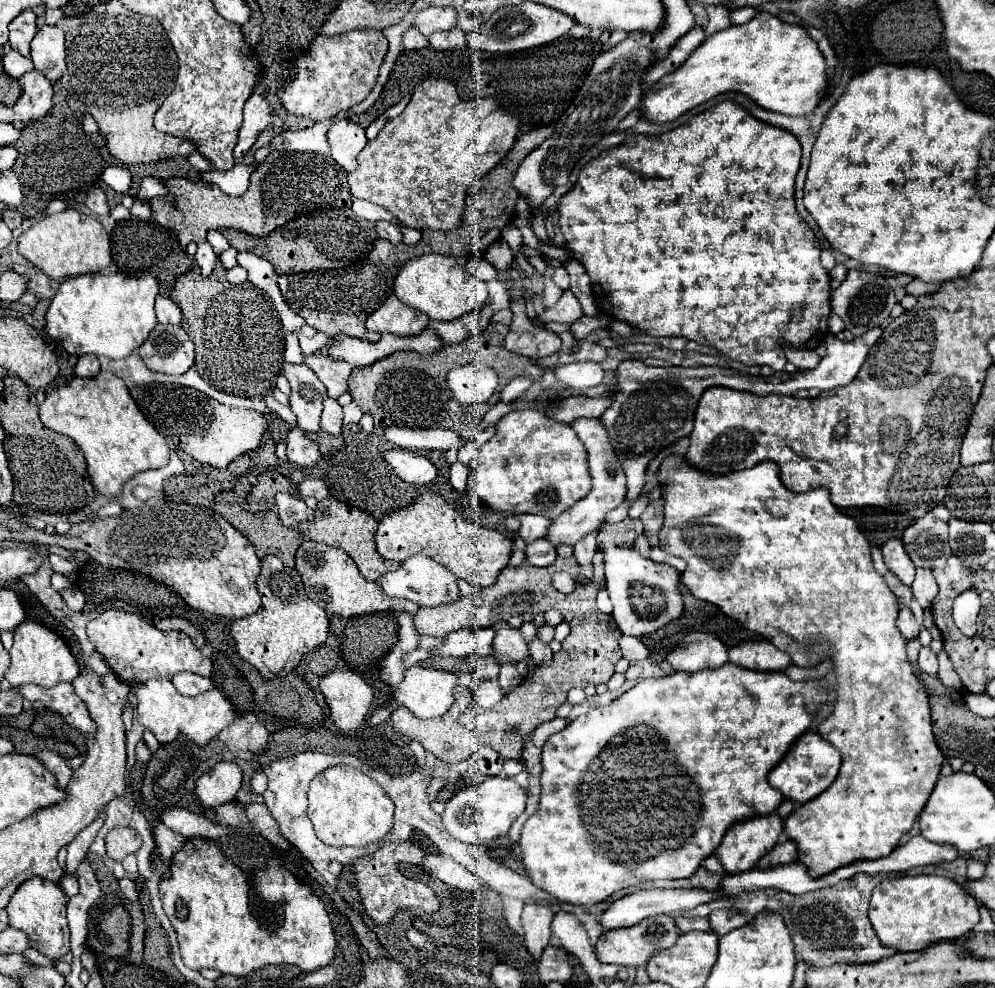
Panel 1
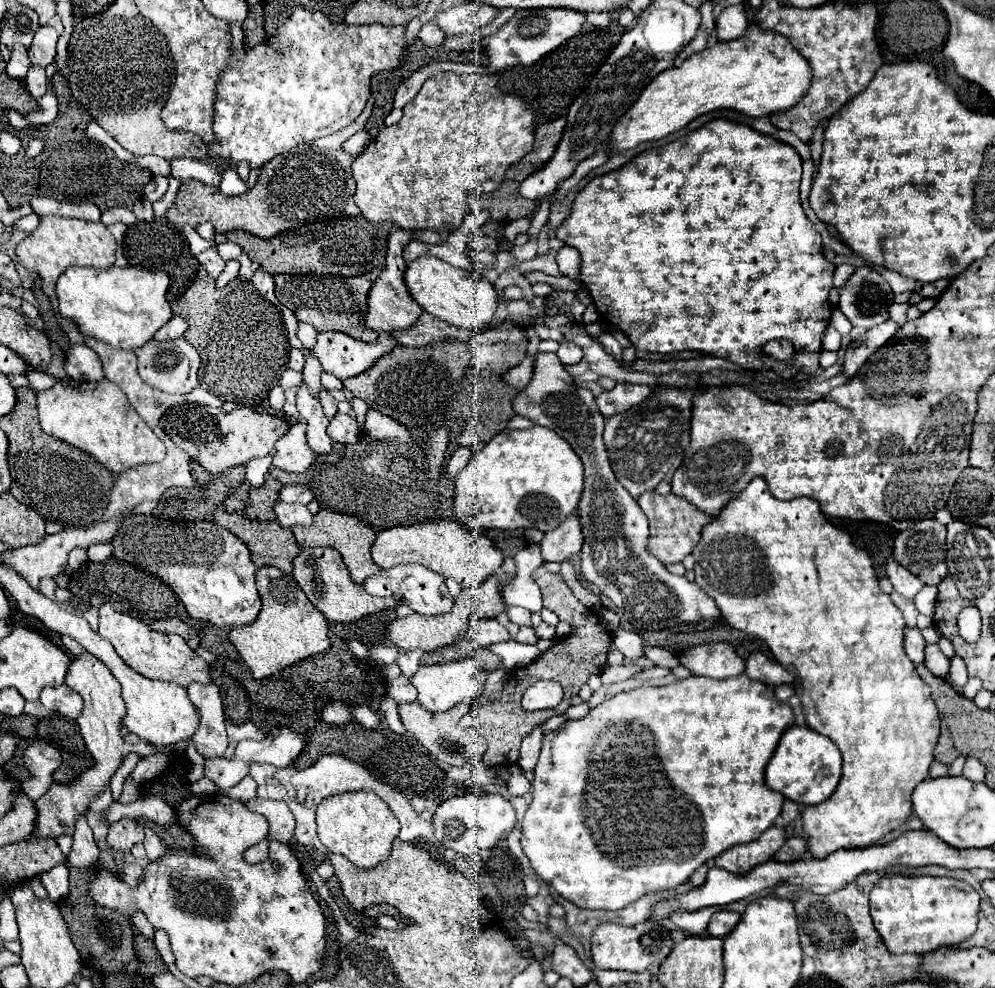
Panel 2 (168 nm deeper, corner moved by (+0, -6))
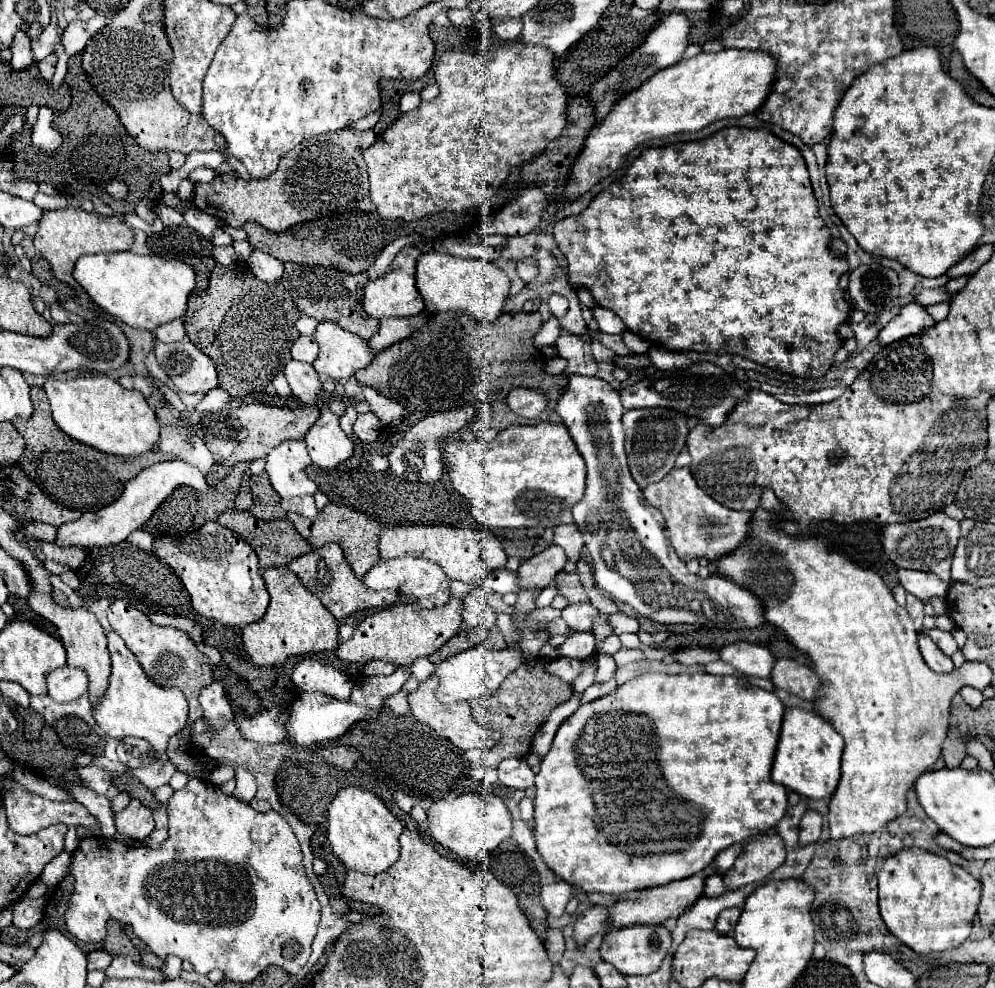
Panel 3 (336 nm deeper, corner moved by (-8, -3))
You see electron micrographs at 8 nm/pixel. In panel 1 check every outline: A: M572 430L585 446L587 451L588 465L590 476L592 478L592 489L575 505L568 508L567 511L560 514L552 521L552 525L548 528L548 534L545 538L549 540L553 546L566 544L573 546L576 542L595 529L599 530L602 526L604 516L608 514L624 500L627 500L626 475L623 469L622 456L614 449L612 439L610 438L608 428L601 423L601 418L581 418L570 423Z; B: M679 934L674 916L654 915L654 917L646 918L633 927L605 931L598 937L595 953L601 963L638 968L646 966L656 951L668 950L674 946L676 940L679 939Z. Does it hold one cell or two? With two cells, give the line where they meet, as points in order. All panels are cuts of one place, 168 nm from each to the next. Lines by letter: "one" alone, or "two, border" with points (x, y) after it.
A: one
B: one

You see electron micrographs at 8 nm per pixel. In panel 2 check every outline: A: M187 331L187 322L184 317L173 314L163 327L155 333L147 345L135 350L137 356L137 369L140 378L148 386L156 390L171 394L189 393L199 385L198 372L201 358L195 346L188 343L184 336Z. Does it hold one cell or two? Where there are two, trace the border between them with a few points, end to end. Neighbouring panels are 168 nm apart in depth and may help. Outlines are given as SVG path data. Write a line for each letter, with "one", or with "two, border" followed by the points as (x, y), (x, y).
A: two, border (182, 336), (160, 341), (153, 338)

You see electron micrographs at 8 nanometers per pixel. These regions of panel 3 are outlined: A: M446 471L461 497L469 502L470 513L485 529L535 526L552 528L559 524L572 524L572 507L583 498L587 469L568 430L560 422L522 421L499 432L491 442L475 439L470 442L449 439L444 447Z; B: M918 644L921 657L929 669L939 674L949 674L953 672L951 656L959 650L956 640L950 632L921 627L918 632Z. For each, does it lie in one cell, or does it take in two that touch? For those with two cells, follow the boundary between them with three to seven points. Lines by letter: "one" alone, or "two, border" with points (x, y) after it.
A: one
B: two, border (921, 632), (925, 633), (945, 655), (950, 657)

